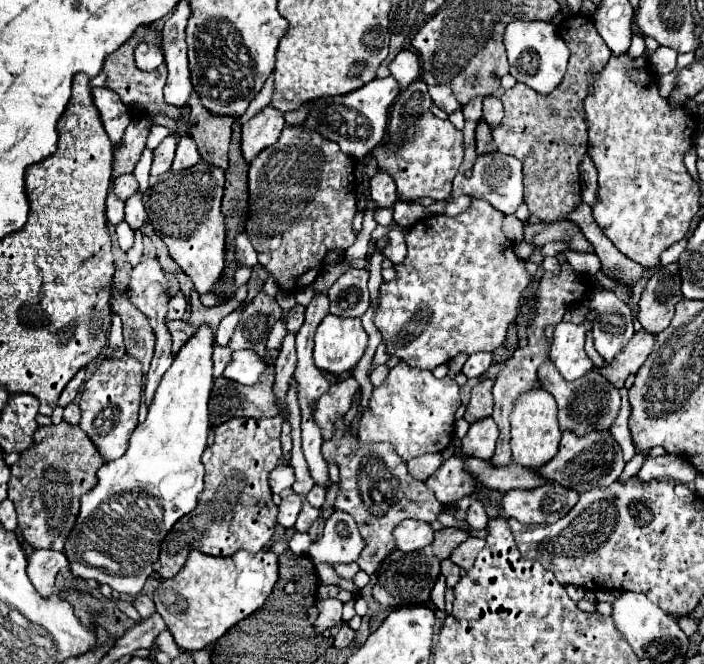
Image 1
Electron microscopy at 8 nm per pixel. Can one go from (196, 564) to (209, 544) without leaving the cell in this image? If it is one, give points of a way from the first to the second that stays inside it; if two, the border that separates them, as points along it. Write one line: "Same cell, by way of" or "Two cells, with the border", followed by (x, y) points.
Two cells, with the border (160, 579), (167, 580), (177, 575), (185, 566), (191, 551), (202, 551), (205, 555), (213, 557), (228, 557), (240, 550), (248, 552)

